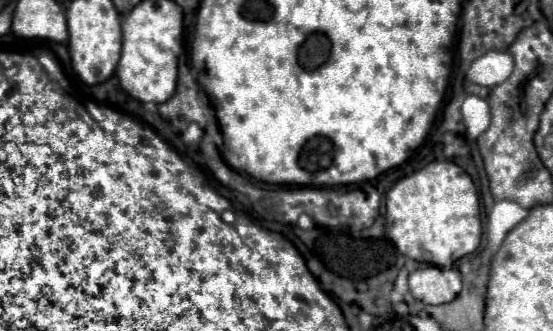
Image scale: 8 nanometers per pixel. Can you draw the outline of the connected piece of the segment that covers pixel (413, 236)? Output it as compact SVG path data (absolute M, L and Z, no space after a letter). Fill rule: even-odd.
M432 161L424 169L400 179L386 195L386 229L398 251L420 263L450 269L460 257L474 253L482 239L480 201L470 175L452 161Z

